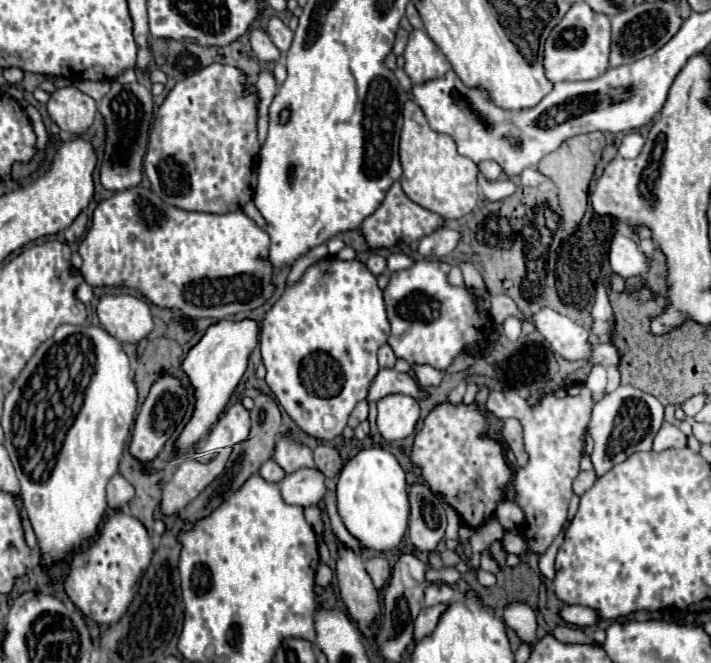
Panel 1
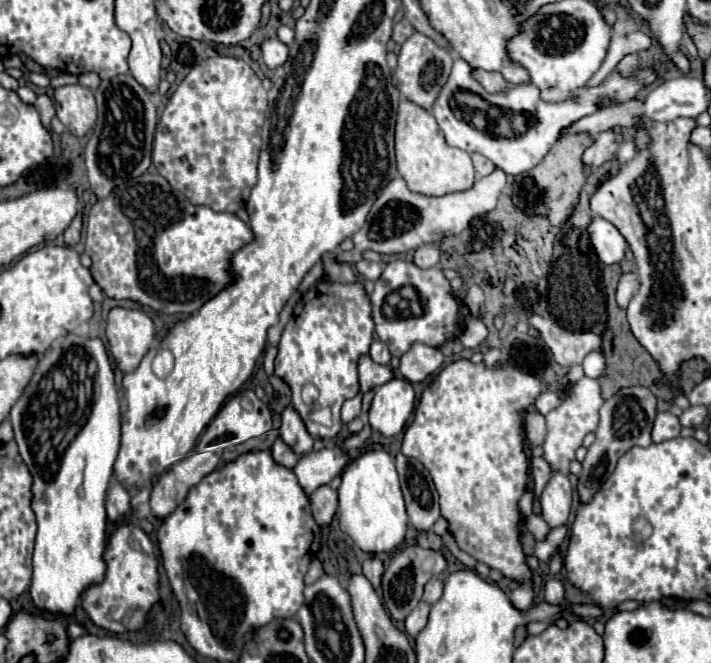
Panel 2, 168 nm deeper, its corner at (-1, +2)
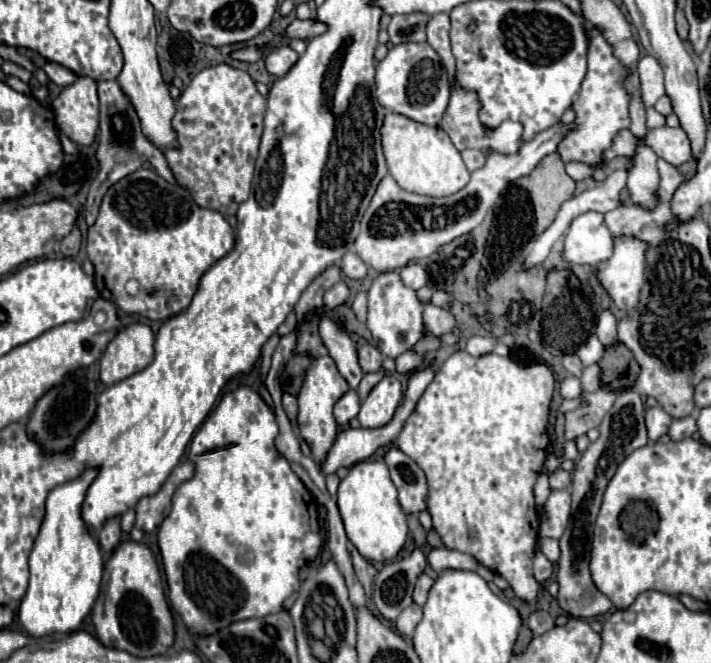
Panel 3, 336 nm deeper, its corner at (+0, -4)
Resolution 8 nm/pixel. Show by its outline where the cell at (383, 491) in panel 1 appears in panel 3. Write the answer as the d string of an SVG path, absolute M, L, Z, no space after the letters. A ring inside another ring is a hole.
M361 461L353 465L337 491L339 513L345 523L349 541L369 561L393 559L407 539L407 519L397 501L397 489L383 461Z

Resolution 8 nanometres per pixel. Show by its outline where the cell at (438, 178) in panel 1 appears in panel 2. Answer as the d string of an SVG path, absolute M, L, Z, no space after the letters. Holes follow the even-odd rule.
M402 99L398 105L394 139L396 139L398 173L404 177L404 181L412 191L422 195L446 195L472 187L476 171L470 155L458 147L446 145L442 129L434 121L432 113L428 113L426 109L414 105L412 101Z

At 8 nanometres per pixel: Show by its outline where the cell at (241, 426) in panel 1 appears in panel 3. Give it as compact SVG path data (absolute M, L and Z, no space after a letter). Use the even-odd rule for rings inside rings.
M239 387L223 395L219 405L191 439L189 455L199 455L195 461L195 477L177 487L173 509L161 523L157 541L167 575L169 601L173 609L181 613L185 627L195 637L209 637L231 623L283 611L285 599L299 589L299 569L307 563L305 555L319 555L323 539L319 533L317 507L311 511L311 493L291 471L289 463L277 453L274 441L278 434L275 415L257 391Z

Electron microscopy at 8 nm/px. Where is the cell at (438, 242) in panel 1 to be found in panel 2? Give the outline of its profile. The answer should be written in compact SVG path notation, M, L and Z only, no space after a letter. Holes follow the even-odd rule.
M432 243L432 245L422 245L416 249L412 261L414 265L418 265L420 269L430 269L438 263L438 257L440 257L440 251L438 251L438 245Z

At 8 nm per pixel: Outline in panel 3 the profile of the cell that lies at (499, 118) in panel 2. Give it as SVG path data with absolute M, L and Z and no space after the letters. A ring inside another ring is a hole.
M459 83L453 85L451 89L451 99L447 105L447 111L441 119L441 129L451 137L453 145L463 151L463 149L479 149L483 153L501 153L501 155L513 155L519 151L523 145L523 125L515 121L503 121L497 127L487 127L479 119L481 111L481 101L477 99L477 93L463 89Z

